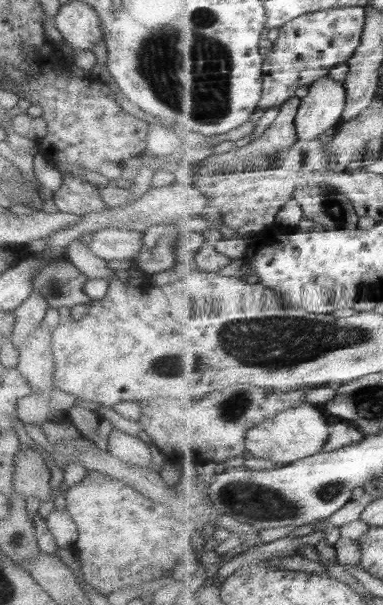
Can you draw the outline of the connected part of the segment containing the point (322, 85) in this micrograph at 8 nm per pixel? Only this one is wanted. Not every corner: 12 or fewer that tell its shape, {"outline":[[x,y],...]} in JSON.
{"outline":[[344,82],[311,84],[295,120],[298,143],[337,130],[346,107]]}

